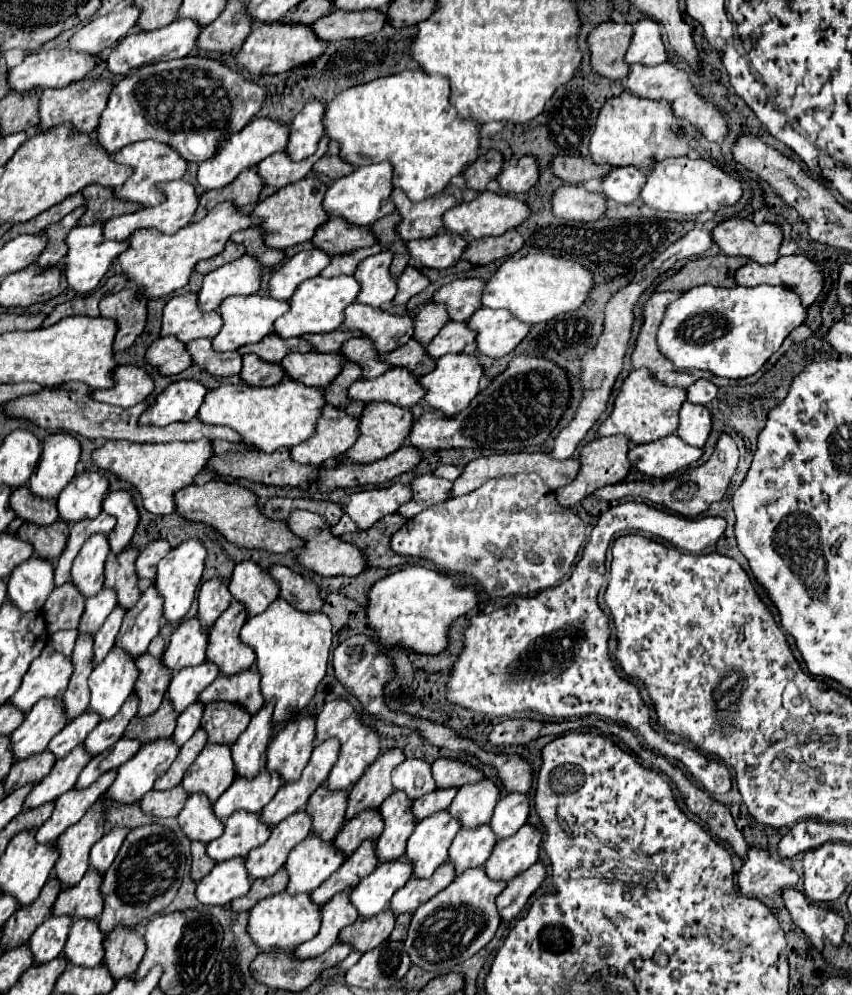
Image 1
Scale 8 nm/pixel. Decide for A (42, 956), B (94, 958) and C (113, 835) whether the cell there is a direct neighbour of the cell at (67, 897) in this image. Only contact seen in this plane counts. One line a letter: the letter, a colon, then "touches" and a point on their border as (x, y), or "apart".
A: touches (64, 913)
B: touches (85, 918)
C: touches (95, 869)

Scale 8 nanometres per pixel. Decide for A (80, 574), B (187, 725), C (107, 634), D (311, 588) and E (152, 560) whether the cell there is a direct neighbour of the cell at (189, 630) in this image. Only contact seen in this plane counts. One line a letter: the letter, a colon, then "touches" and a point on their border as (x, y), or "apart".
A: apart
B: apart
C: apart
D: apart
E: apart

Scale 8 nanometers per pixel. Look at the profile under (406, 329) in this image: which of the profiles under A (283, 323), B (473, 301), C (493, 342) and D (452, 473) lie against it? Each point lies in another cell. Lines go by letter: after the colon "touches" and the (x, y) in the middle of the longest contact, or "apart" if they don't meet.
A: touches (344, 313)
B: apart
C: apart
D: apart

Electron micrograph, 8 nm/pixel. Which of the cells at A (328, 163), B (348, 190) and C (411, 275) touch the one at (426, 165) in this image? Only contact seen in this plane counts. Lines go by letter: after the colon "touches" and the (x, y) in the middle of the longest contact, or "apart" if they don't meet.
A: touches (342, 155)
B: touches (380, 162)
C: apart

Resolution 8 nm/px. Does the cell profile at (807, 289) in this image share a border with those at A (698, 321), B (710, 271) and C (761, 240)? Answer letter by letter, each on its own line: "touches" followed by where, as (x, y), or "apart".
A: touches (775, 285)
B: touches (737, 270)
C: touches (763, 263)

